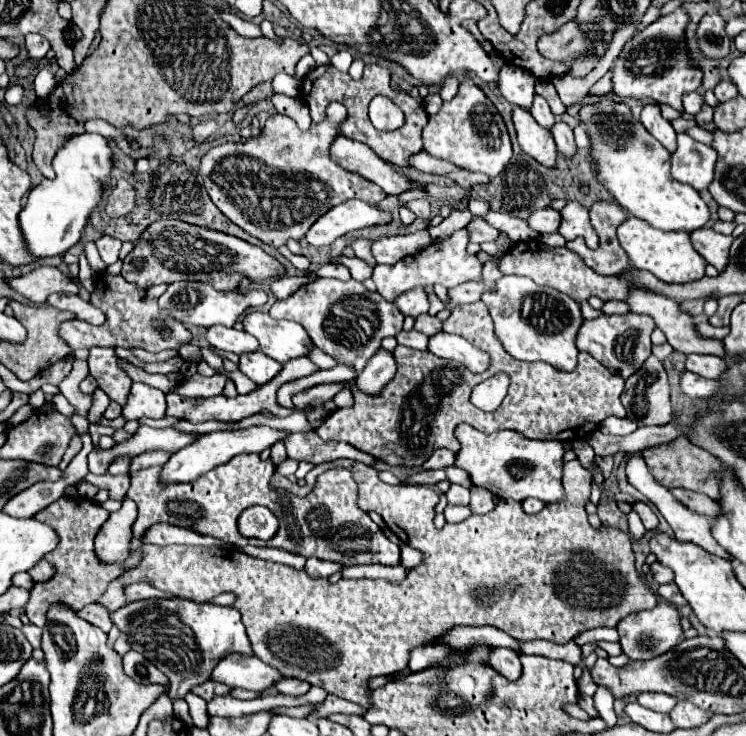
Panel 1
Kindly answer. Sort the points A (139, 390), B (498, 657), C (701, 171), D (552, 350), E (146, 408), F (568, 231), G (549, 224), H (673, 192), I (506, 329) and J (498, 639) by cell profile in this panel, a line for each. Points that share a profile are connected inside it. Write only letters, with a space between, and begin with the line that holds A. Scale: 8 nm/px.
A E
B
C
D I
F
G
H
J

